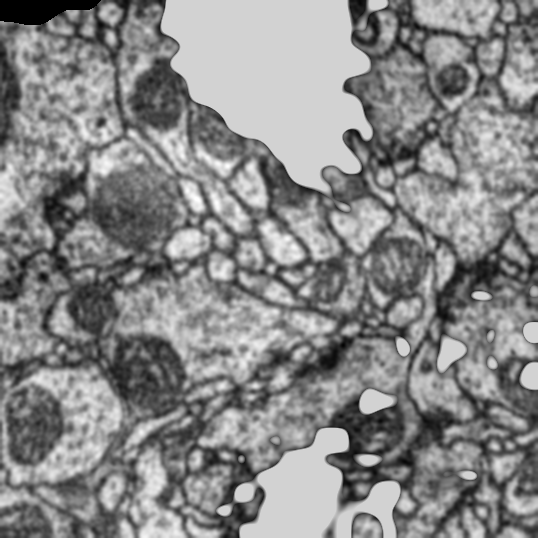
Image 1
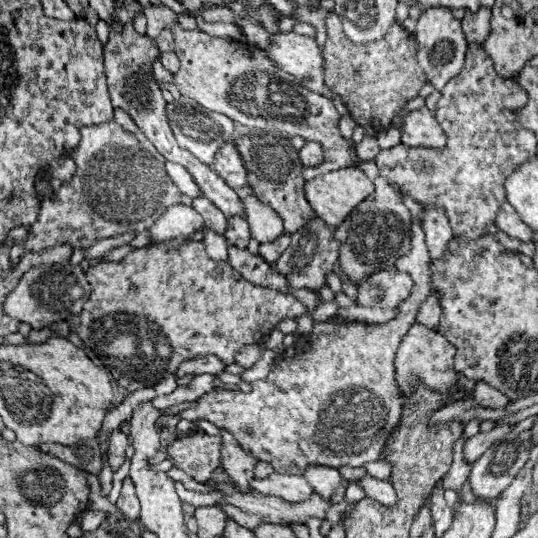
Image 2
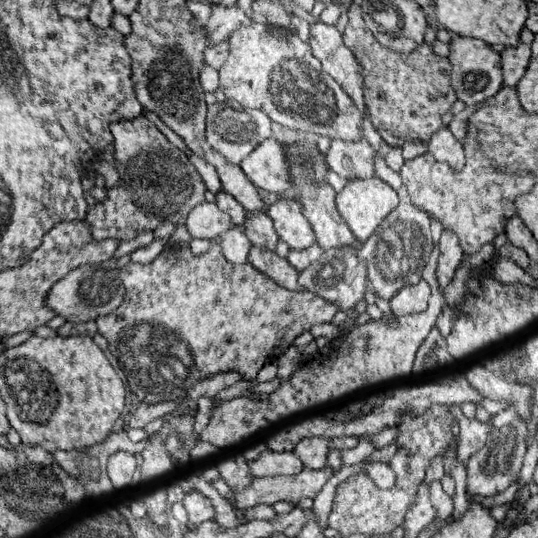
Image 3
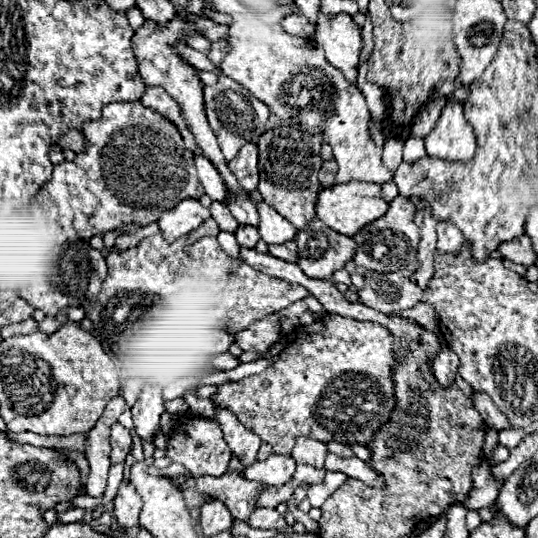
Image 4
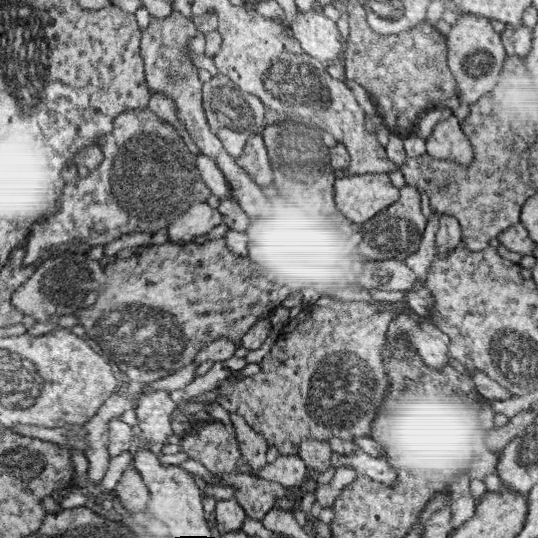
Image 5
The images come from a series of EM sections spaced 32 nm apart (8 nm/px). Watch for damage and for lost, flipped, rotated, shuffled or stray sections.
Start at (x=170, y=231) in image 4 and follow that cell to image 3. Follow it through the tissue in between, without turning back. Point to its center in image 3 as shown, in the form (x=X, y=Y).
(x=207, y=221)

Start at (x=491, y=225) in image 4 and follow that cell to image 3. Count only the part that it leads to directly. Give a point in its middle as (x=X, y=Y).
(x=504, y=155)

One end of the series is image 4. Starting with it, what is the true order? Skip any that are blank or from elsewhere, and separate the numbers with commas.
4, 5, 2, 1, 3

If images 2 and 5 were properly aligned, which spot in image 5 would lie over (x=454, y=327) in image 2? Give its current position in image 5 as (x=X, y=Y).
(x=445, y=318)

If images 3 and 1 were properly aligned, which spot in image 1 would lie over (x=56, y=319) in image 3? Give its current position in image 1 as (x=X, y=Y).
(x=65, y=344)

